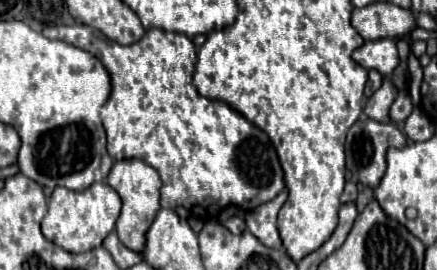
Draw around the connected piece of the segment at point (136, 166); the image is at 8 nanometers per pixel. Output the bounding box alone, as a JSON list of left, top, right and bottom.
[107,160,161,252]

